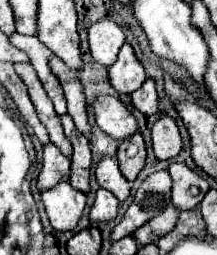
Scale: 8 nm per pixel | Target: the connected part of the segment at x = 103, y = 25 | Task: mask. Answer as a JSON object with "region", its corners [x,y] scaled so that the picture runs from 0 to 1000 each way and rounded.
{"region":[[[475,75],[447,82],[410,106],[410,184],[419,184],[419,216],[447,247],[502,263],[512,247],[530,247],[539,208],[558,192],[558,176],[576,169],[576,137],[567,114],[512,82],[512,75]]]}

